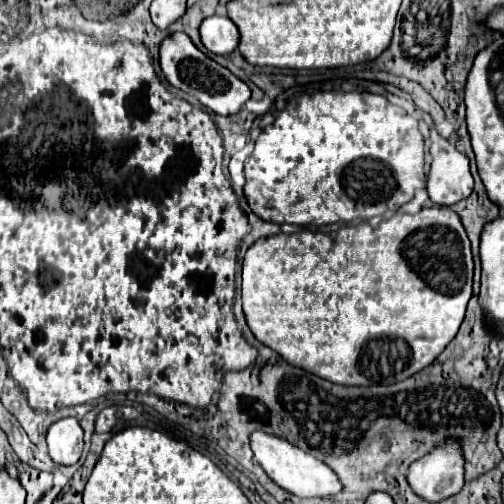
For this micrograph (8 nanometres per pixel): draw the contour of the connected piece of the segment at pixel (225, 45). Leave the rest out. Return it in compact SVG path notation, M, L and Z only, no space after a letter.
M209 16L199 26L201 42L215 54L231 54L239 44L239 30L227 16Z

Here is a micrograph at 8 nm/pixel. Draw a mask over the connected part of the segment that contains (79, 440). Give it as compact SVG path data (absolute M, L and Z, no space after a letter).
M61 418L47 432L49 456L63 466L71 466L83 452L83 428L77 418Z

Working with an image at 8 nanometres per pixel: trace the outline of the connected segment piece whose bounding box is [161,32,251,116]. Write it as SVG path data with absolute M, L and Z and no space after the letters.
M175 32L161 42L161 70L171 86L195 96L205 108L219 116L237 114L241 106L251 98L251 92L247 92L247 86L243 86L243 82L239 82L239 86L235 88L231 84L233 82L231 72L217 64L207 54L203 54L183 32Z

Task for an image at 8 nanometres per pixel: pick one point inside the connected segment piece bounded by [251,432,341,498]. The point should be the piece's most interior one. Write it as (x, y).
(302, 474)

